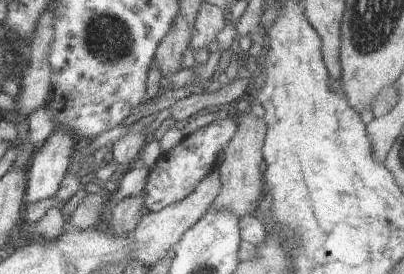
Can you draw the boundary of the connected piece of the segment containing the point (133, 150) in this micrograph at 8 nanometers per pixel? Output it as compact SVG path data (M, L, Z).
M153 116L144 117L132 125L128 125L127 132L119 140L111 144L114 159L118 163L128 163L139 155L139 151L148 140L146 129L152 123Z

